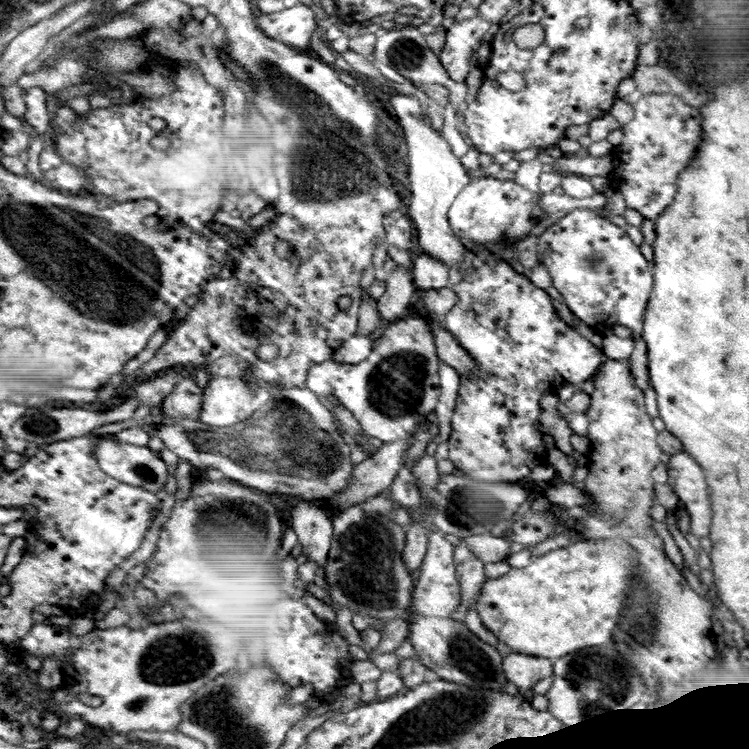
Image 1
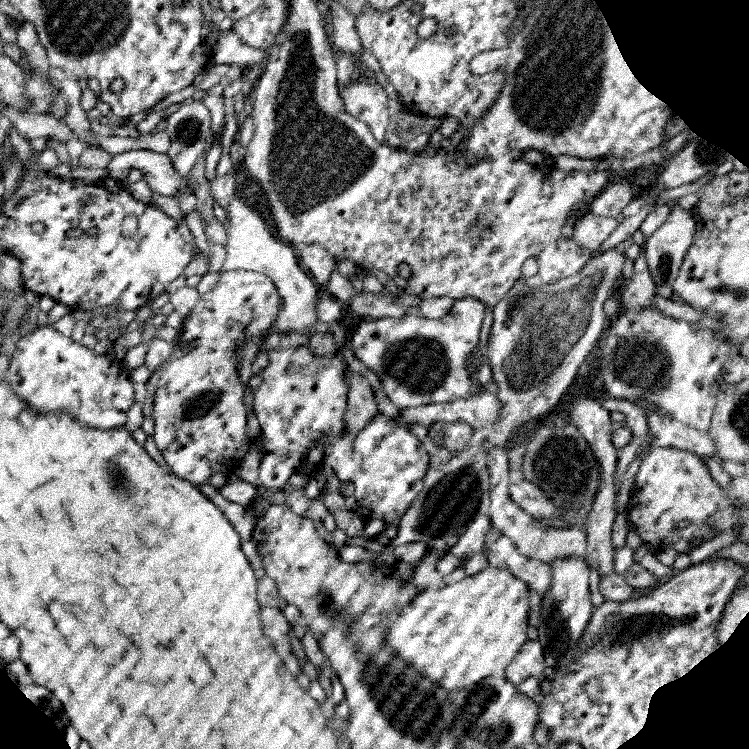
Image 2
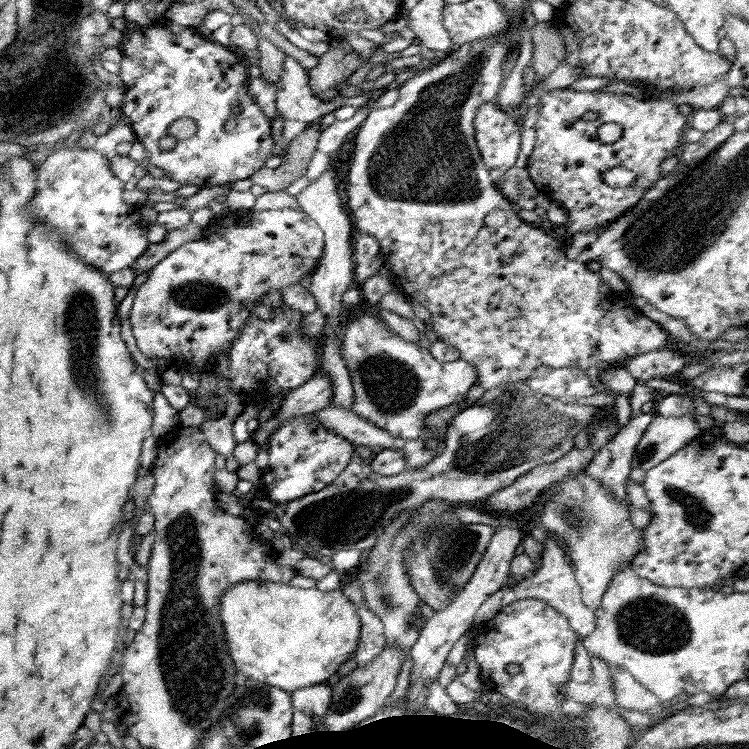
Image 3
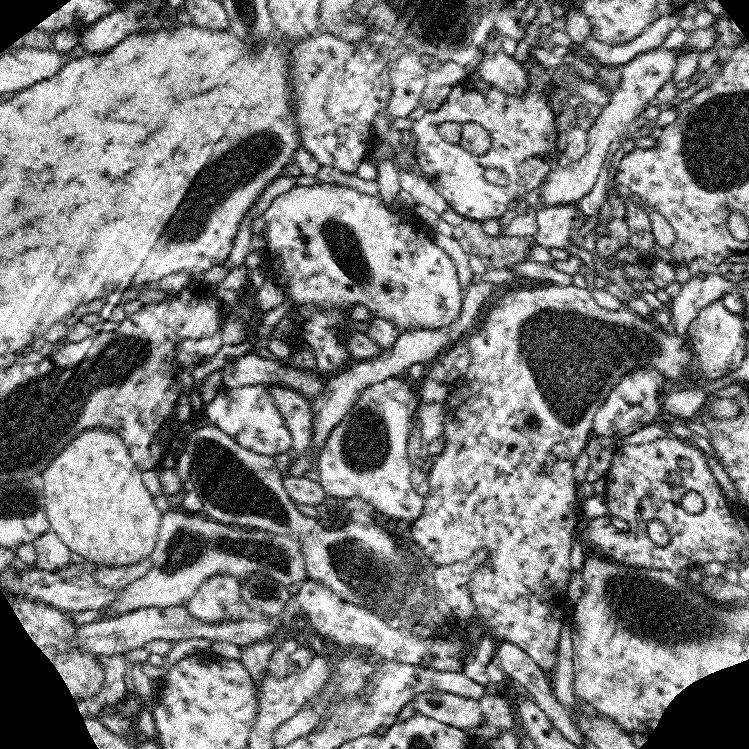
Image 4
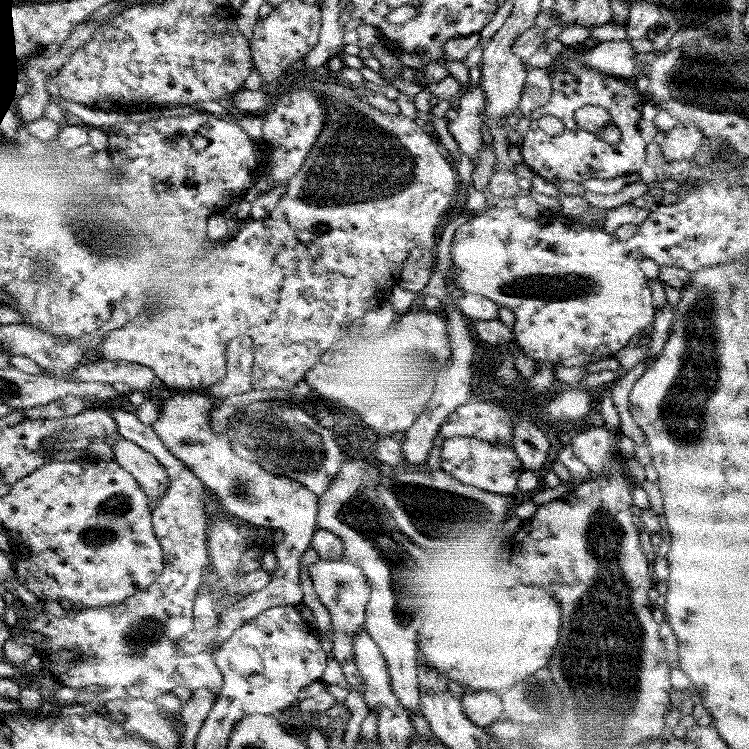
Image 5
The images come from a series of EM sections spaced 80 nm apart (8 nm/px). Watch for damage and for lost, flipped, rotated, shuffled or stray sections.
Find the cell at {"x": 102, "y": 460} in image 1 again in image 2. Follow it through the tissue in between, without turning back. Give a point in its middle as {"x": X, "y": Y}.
{"x": 666, "y": 249}

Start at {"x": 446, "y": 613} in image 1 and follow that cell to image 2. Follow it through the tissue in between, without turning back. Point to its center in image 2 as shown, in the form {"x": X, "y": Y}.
{"x": 536, "y": 541}

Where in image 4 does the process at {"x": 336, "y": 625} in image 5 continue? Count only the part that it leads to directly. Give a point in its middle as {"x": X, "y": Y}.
{"x": 218, "y": 600}

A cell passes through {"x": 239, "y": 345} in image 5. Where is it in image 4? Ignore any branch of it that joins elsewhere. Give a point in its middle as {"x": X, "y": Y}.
{"x": 451, "y": 582}

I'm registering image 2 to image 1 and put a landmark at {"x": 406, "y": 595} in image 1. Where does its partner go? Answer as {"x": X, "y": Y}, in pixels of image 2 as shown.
{"x": 558, "y": 525}

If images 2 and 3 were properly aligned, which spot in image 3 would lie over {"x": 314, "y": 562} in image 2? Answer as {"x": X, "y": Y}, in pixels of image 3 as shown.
{"x": 194, "y": 490}

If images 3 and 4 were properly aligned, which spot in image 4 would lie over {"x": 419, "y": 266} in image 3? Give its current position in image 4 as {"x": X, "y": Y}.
{"x": 479, "y": 411}

